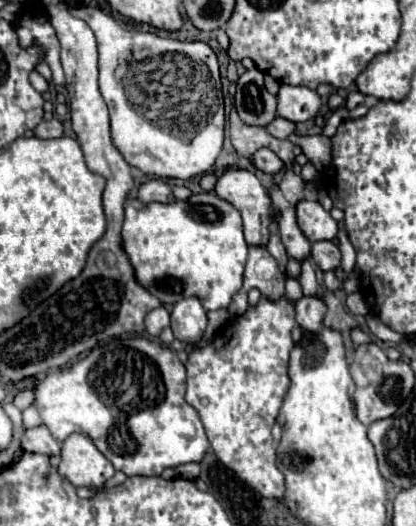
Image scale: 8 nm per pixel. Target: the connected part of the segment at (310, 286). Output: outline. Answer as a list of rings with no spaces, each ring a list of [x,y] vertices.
[[[305,259],[301,263],[301,289],[303,289],[303,295],[305,297],[313,297],[317,295],[317,281],[315,281],[315,271],[313,271],[313,265],[311,265],[311,259]]]

